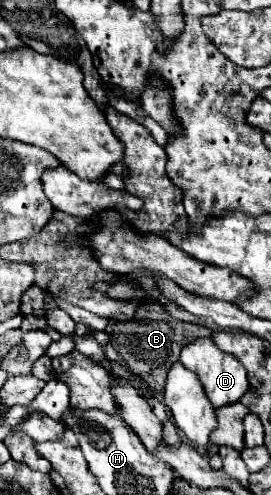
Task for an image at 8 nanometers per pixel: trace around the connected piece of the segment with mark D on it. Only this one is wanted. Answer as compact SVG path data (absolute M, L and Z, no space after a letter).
M210 338L196 340L188 346L184 346L184 350L180 354L180 362L184 364L184 368L188 368L190 372L194 372L198 376L198 380L204 386L204 392L214 408L222 408L226 404L238 402L248 392L248 378L246 378L244 366L240 366L240 362L232 354L218 350Z

